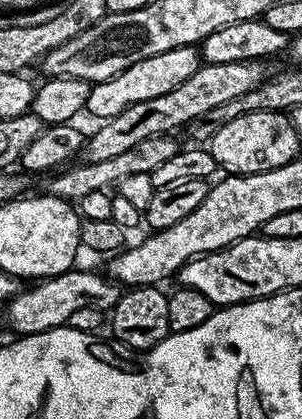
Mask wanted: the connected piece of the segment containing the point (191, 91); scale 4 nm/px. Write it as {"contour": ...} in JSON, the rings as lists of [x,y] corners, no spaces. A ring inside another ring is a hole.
{"contour":[[[235,62],[234,64],[201,64],[194,76],[182,80],[178,88],[166,92],[163,96],[154,96],[154,100],[141,100],[138,104],[130,104],[126,112],[118,112],[118,116],[101,121],[100,126],[91,135],[87,135],[82,147],[83,161],[98,164],[102,160],[111,160],[121,152],[134,148],[141,140],[155,134],[172,134],[176,129],[187,127],[194,116],[204,115],[209,108],[218,108],[218,104],[226,104],[230,100],[238,100],[265,81],[265,63]]]}

